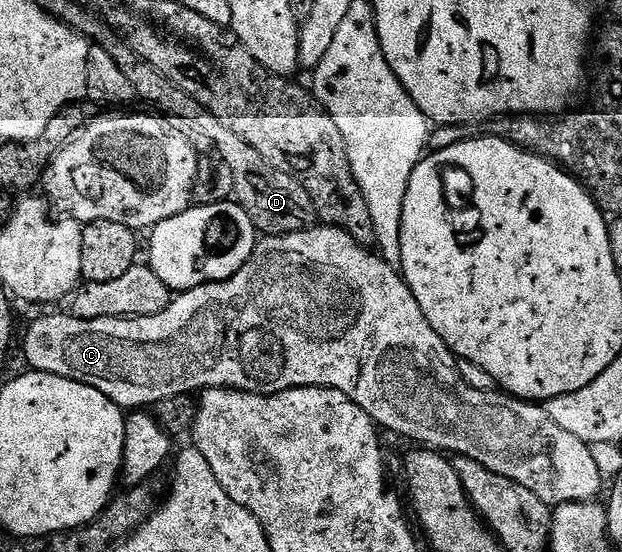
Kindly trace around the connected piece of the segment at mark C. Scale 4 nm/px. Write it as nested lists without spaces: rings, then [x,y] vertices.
[[[329,226],[306,228],[302,232],[293,232],[283,236],[268,236],[259,239],[254,253],[240,266],[232,278],[221,280],[215,284],[201,284],[190,288],[187,292],[179,292],[171,299],[170,305],[160,314],[151,316],[117,316],[116,318],[92,318],[85,320],[73,314],[67,316],[42,316],[30,324],[26,332],[26,341],[22,344],[22,352],[31,369],[44,374],[56,374],[60,378],[68,378],[80,382],[84,386],[92,386],[100,390],[123,410],[142,410],[164,402],[164,398],[178,398],[201,394],[207,388],[235,388],[241,392],[251,392],[261,396],[280,394],[293,388],[331,388],[340,390],[340,394],[348,394],[364,414],[373,418],[379,429],[395,432],[398,436],[407,436],[418,446],[435,449],[443,454],[453,454],[472,458],[472,462],[480,462],[492,474],[500,474],[504,478],[512,478],[512,482],[520,482],[527,490],[532,490],[536,498],[546,504],[557,506],[572,502],[594,502],[599,499],[598,491],[604,487],[600,470],[596,470],[596,462],[592,459],[590,445],[585,444],[576,434],[568,434],[561,426],[556,426],[552,418],[548,418],[545,407],[528,400],[519,400],[501,390],[476,390],[464,378],[458,369],[459,359],[450,351],[449,346],[428,326],[428,318],[424,318],[424,310],[420,310],[420,302],[412,294],[412,290],[403,280],[401,271],[395,265],[383,260],[381,255],[370,253],[369,247],[360,245],[344,230]]]

